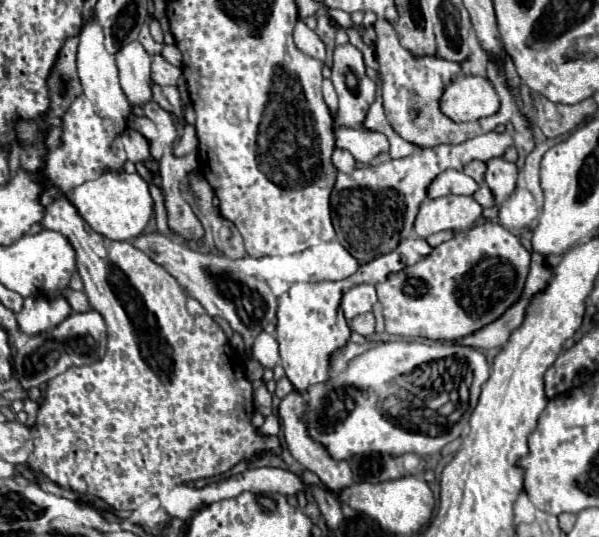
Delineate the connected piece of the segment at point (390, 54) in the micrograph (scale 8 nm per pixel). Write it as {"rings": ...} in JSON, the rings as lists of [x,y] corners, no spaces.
{"rings":[[[378,18],[374,24],[376,30],[376,58],[380,62],[380,72],[384,78],[382,84],[382,98],[384,98],[384,110],[390,126],[396,134],[400,134],[404,140],[420,146],[420,148],[432,148],[438,144],[462,144],[468,138],[474,138],[482,132],[494,130],[494,126],[502,124],[504,118],[500,114],[494,114],[490,118],[482,118],[478,122],[468,124],[456,124],[444,114],[438,114],[438,102],[444,92],[444,88],[456,78],[458,68],[454,62],[448,62],[438,56],[414,56],[410,50],[406,50],[394,26],[386,22],[384,18]]]}

